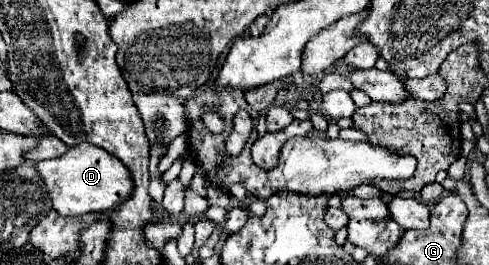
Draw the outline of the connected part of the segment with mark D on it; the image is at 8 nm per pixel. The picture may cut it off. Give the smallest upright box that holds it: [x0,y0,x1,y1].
[35,143,133,217]

